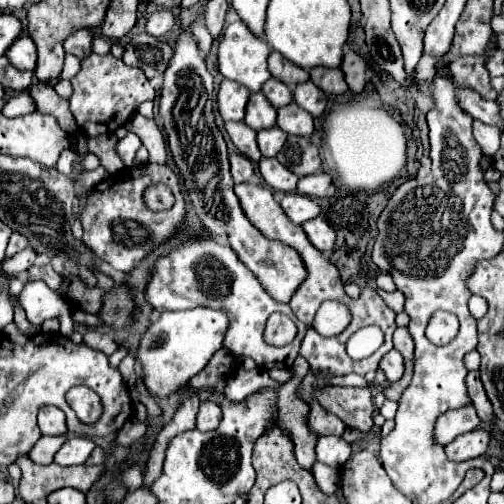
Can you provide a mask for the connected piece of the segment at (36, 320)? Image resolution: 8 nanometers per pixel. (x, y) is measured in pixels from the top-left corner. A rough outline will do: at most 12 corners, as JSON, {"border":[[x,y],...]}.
{"border":[[43,279],[27,281],[19,303],[33,325],[59,319],[73,333],[69,305]]}

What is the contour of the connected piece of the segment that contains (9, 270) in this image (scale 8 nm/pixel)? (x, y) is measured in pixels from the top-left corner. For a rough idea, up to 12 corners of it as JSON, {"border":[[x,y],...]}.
{"border":[[27,247],[3,265],[9,277],[35,263],[35,249]]}

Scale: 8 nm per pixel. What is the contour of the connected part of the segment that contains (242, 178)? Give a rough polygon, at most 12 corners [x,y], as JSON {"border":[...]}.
{"border":[[231,153],[235,183],[251,181],[253,163],[245,155]]}

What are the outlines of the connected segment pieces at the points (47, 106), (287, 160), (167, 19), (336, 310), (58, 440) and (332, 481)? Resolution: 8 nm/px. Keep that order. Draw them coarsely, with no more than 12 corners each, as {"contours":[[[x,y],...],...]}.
{"contours":[[[35,83],[29,95],[37,111],[57,117],[67,133],[77,131],[69,101],[49,83]],[[289,137],[277,159],[299,177],[321,167],[309,137]],[[169,9],[149,15],[147,33],[163,37],[177,23]],[[323,301],[311,327],[335,337],[351,323],[339,301]],[[67,435],[41,437],[29,457],[39,465],[53,463],[53,455]],[[315,463],[313,477],[325,491],[333,495],[339,487],[339,471]]]}

